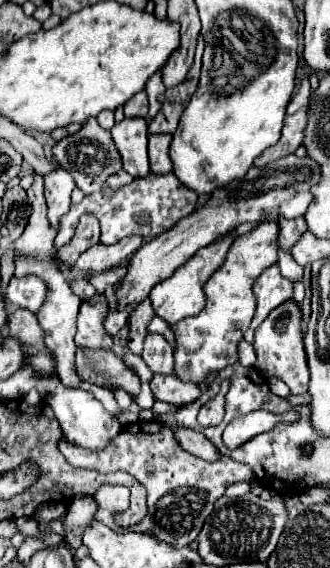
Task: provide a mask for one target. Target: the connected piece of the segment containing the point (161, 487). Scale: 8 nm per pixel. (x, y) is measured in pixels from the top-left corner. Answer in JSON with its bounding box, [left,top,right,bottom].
[58,420,254,548]

